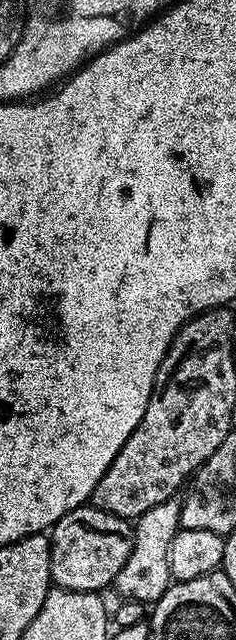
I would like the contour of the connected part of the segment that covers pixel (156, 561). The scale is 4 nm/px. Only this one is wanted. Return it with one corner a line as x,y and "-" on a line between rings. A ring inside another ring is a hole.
172,498
153,506
143,516
138,517
133,528
135,545
113,585
114,591
120,592
120,597
154,602
165,594
165,590
172,583
169,570
169,542
173,542
180,529
179,506
180,501

